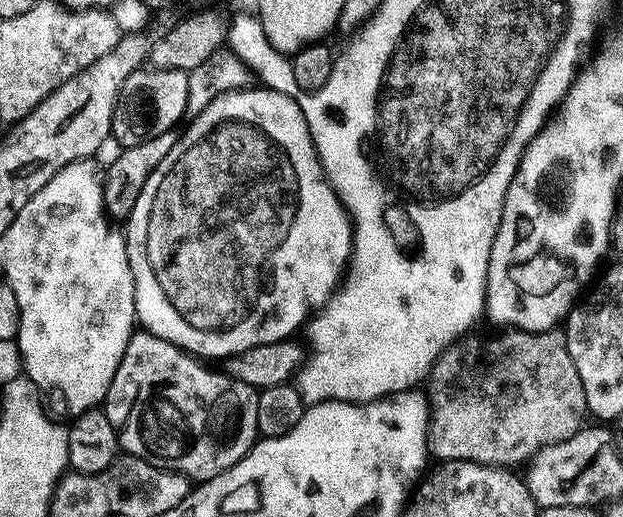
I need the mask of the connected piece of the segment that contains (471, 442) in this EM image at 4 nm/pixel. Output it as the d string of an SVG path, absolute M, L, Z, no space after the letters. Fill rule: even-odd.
M507 327L499 336L474 336L467 334L460 340L449 344L445 350L438 355L438 360L430 369L428 384L428 423L426 425L426 447L435 461L445 462L447 460L467 460L472 464L490 464L493 466L515 466L514 464L525 465L534 459L542 448L552 446L556 442L564 442L572 438L584 427L587 419L588 409L584 398L584 382L580 382L580 374L572 362L572 354L568 354L566 345L566 334L562 330L551 330L548 332L525 332L523 328Z

